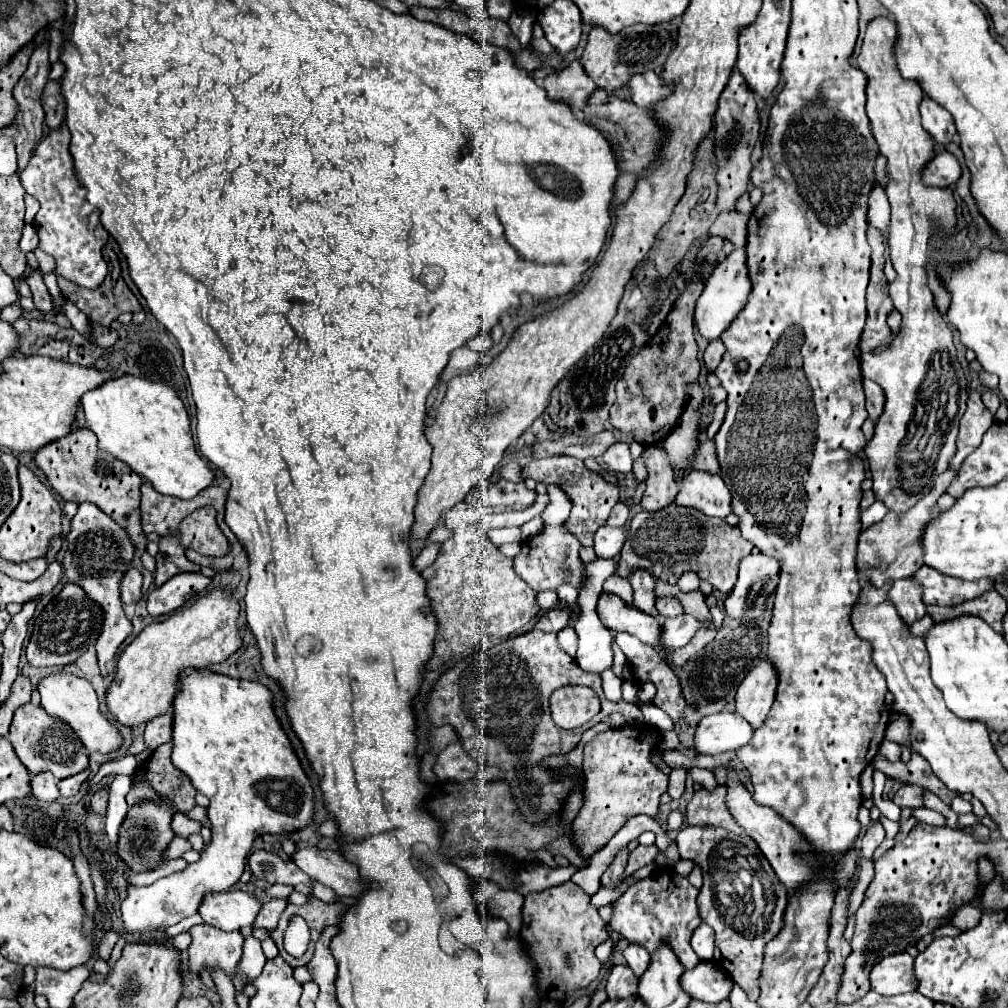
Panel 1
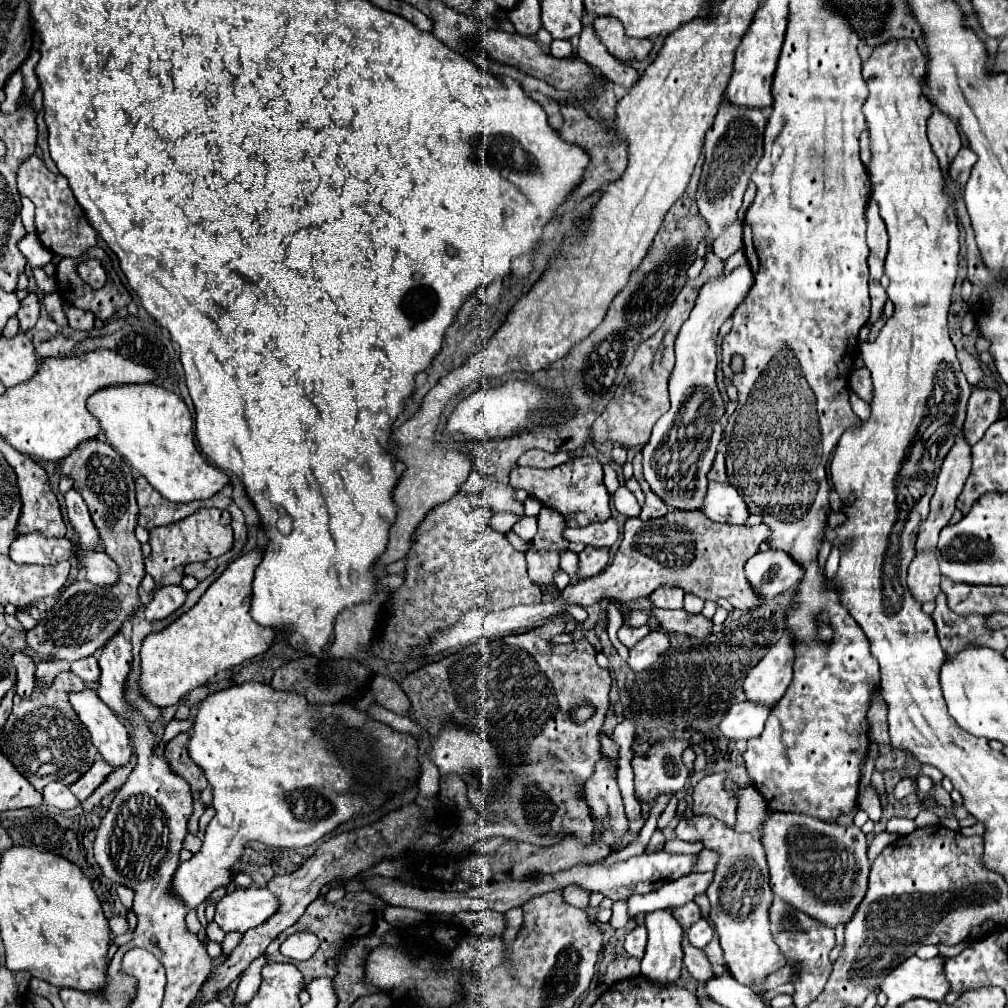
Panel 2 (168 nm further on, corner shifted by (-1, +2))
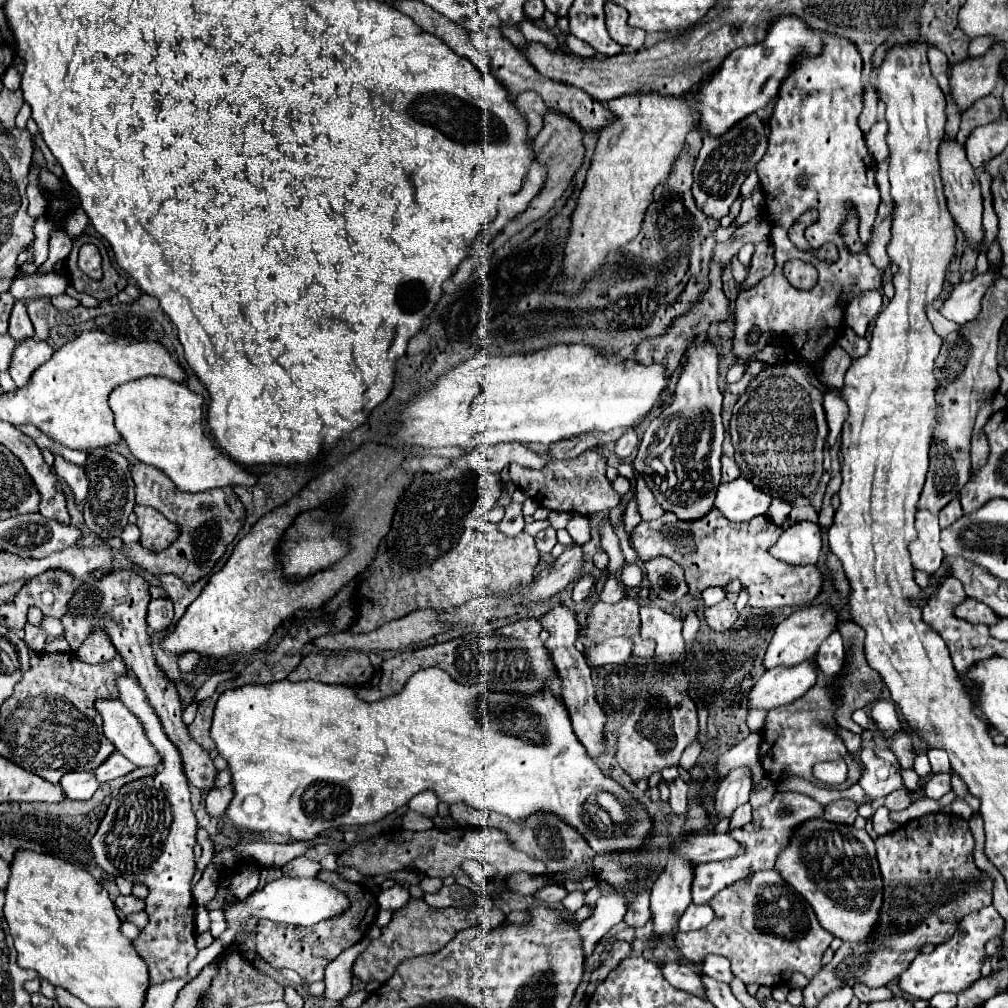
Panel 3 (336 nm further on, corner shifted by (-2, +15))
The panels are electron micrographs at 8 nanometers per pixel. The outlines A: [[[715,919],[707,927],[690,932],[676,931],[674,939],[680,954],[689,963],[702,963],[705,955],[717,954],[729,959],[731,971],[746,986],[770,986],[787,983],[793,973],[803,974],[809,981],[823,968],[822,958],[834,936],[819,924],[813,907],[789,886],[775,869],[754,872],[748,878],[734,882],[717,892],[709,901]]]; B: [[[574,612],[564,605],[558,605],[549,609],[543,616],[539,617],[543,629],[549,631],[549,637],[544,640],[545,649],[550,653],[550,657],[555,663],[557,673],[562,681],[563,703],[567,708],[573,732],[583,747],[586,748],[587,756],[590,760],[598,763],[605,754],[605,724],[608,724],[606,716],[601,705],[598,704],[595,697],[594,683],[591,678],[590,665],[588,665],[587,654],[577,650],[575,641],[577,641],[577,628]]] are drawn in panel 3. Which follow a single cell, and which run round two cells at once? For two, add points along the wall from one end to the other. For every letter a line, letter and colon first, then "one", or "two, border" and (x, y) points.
A: one
B: one

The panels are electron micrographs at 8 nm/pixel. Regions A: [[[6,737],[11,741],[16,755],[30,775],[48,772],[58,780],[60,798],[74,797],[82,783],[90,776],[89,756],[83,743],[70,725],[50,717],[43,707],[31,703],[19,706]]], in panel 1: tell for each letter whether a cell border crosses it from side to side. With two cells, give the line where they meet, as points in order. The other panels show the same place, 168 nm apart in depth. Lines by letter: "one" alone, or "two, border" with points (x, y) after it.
A: two, border (88, 769), (80, 770), (58, 780)

